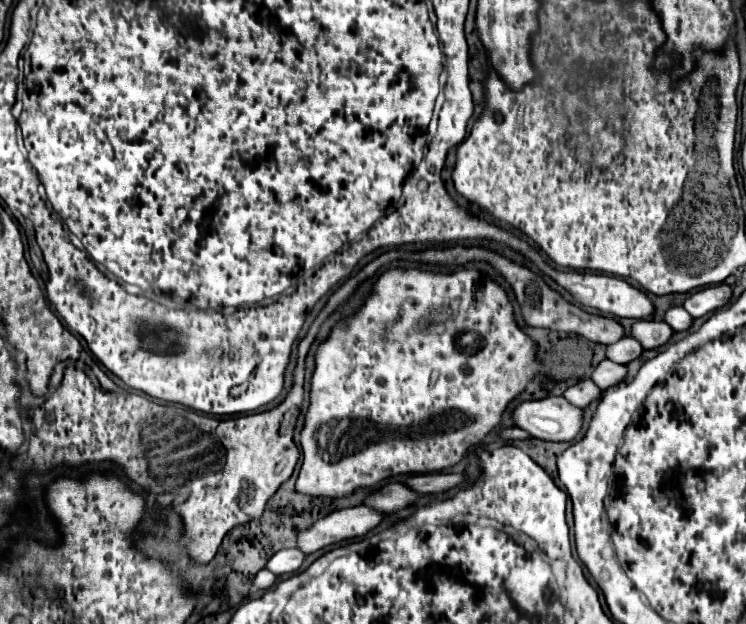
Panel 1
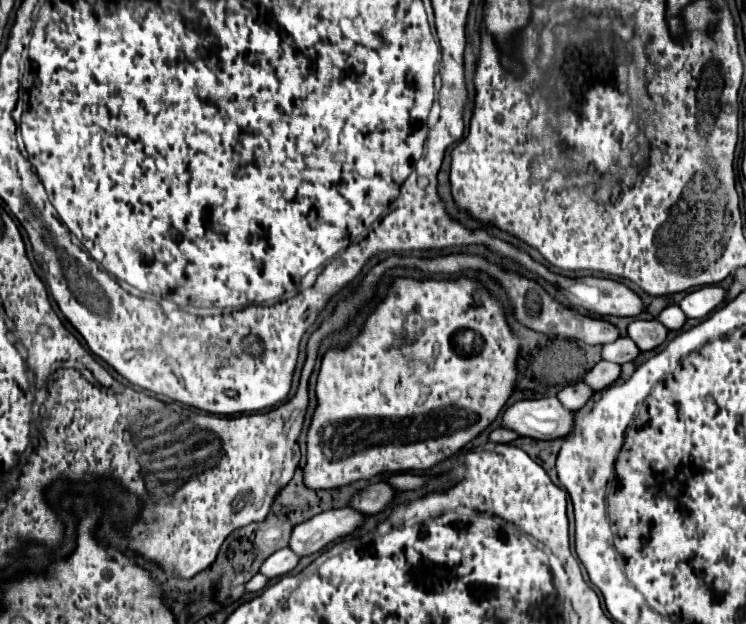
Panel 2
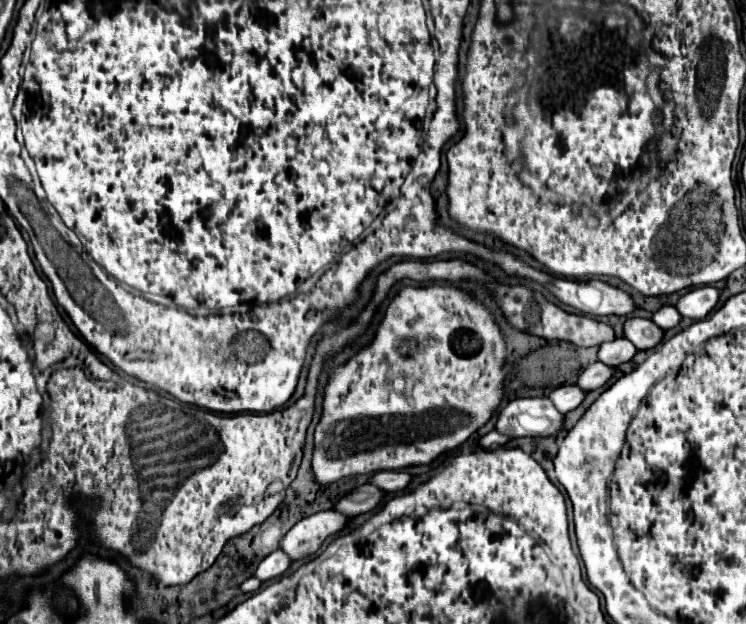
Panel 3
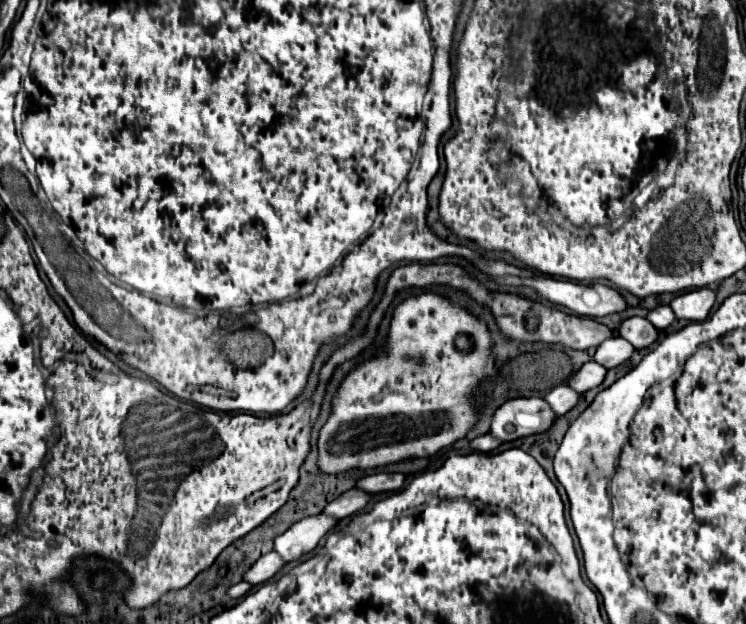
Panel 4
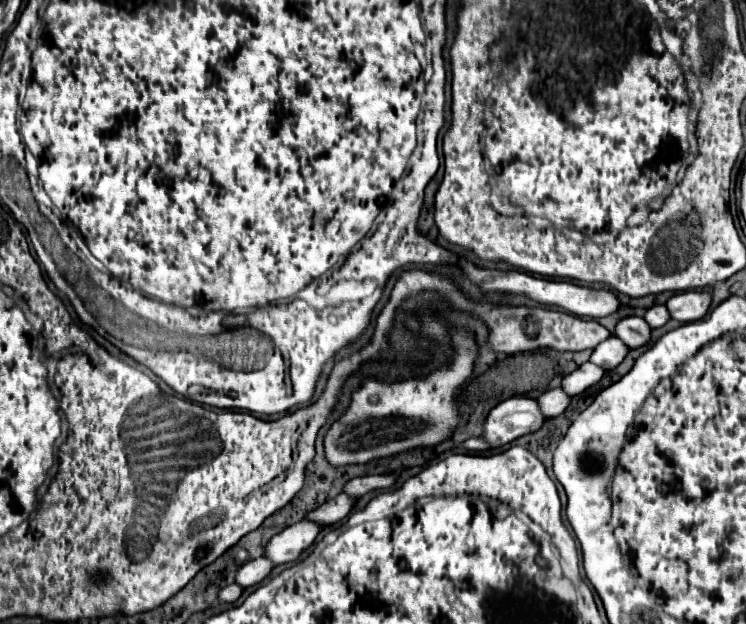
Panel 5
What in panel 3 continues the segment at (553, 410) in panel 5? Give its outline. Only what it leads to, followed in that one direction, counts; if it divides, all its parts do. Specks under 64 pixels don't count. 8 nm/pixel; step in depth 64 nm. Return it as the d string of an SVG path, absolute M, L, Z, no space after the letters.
M560 386L550 394L552 402L556 404L556 408L560 412L564 412L564 414L574 410L574 408L578 408L582 404L584 396L586 396L586 392L582 388L578 388L578 386Z

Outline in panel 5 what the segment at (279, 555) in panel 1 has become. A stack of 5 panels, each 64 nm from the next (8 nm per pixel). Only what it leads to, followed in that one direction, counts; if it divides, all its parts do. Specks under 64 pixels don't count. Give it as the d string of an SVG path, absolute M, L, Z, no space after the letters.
M260 556L248 564L244 564L244 568L240 568L240 572L236 574L236 584L248 588L248 586L254 586L254 584L260 584L274 568L276 564L266 558L266 556Z

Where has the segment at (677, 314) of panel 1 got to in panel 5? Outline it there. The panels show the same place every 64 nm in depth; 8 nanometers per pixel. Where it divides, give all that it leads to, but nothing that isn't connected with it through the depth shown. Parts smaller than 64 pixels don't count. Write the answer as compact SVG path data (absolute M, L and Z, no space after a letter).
M656 304L656 306L652 306L652 308L646 310L644 320L646 320L652 328L660 328L660 326L664 326L664 324L670 320L670 312L668 312L666 306L658 306L658 304Z

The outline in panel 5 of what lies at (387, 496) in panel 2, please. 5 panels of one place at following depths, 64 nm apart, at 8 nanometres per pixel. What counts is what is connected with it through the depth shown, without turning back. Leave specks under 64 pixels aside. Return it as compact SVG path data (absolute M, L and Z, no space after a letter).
M342 492L334 500L328 500L328 504L322 504L320 508L316 508L316 512L312 512L312 516L306 516L306 518L312 522L330 526L330 524L336 524L342 518L346 518L354 506L356 506L356 498Z

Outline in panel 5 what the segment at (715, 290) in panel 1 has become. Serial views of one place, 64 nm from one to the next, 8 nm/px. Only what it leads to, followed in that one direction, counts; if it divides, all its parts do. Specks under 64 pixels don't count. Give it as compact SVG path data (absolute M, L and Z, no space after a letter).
M694 290L674 294L666 302L670 316L680 322L694 322L704 318L710 304L712 304L712 296L708 292L694 292Z

